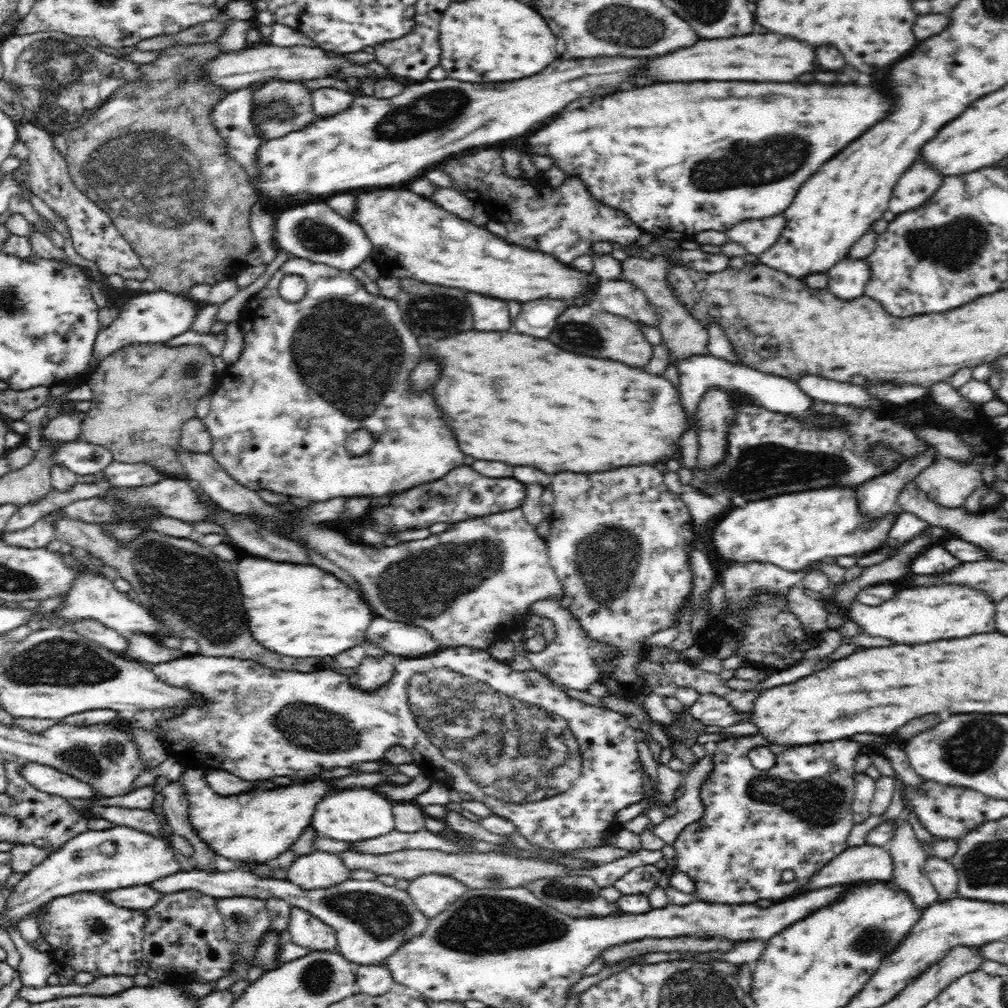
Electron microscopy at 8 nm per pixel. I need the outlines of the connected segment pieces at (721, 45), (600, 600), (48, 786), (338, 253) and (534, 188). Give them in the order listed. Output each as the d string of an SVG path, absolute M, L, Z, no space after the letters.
M746 34L734 38L700 40L694 48L684 48L676 54L656 58L650 66L660 82L690 82L690 80L740 80L740 82L794 82L802 74L814 72L816 46L786 34Z
M638 464L638 466L618 466L614 470L604 470L604 472L592 472L592 474L576 474L576 472L562 472L556 474L552 478L552 486L554 486L554 503L553 512L550 515L551 528L549 537L545 541L547 546L550 564L554 569L555 575L560 579L564 597L570 598L570 606L567 608L572 613L572 617L580 623L580 629L584 635L599 642L604 647L608 647L610 652L596 662L599 672L599 683L604 685L610 695L622 698L622 700L631 700L641 695L642 688L646 684L643 673L639 670L641 662L648 659L648 655L654 647L648 643L648 638L655 636L661 631L670 629L672 626L678 625L681 611L690 602L693 590L693 572L689 563L689 554L693 546L695 537L694 524L692 516L690 516L686 503L680 498L680 495L672 493L664 484L662 472L654 466L654 464Z
M23 761L19 764L19 775L34 788L46 794L70 800L86 800L95 796L85 783L76 780L55 768L37 762Z
M304 204L286 208L275 222L275 238L281 251L342 272L352 272L373 257L375 245L356 219L344 218L328 204Z
M480 150L446 162L440 170L452 174L454 189L464 193L476 205L483 204L489 217L504 224L513 244L554 255L558 261L570 264L579 256L593 254L590 249L592 242L614 241L626 246L644 233L623 212L594 200L580 179L566 178L561 187L553 191L542 175L508 178L502 168L500 152Z

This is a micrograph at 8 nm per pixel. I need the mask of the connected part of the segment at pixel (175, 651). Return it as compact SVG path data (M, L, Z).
M131 633L127 634L127 637L129 637L130 644L123 656L132 658L134 661L144 661L156 666L185 656L180 648L166 648L160 639L152 636Z

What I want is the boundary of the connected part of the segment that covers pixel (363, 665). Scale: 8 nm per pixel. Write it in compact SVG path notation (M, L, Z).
M396 655L366 656L357 666L357 685L366 690L374 690L392 678L395 666L400 660Z

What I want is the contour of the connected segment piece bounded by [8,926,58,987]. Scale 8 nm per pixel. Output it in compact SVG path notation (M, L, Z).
M12 926L8 933L16 945L16 950L20 953L20 960L15 969L21 984L32 987L48 985L46 980L50 978L51 974L56 973L55 968L58 962L53 959L50 953L41 952L28 946L16 926Z

